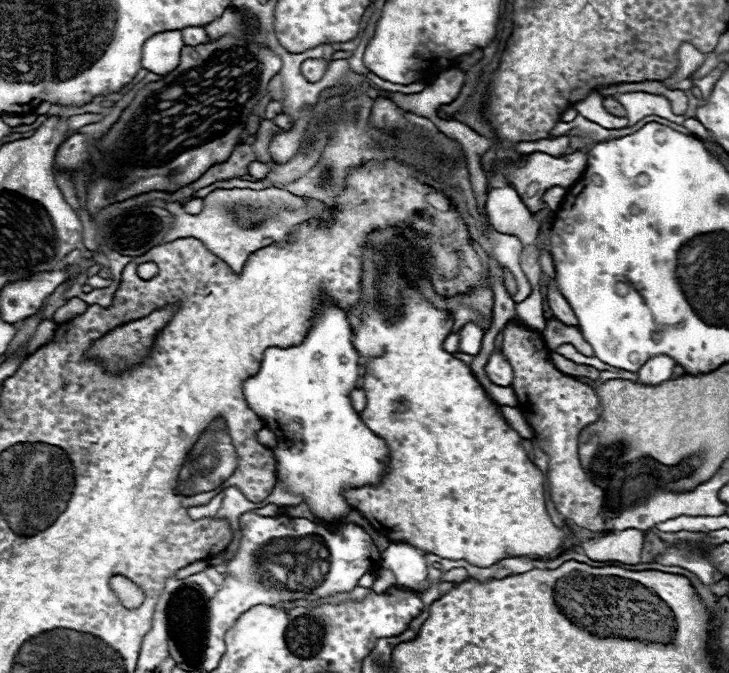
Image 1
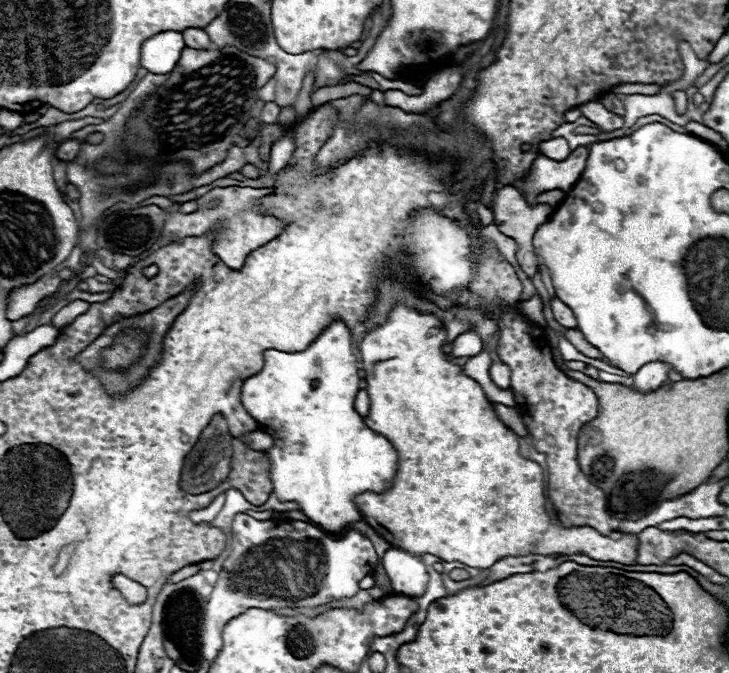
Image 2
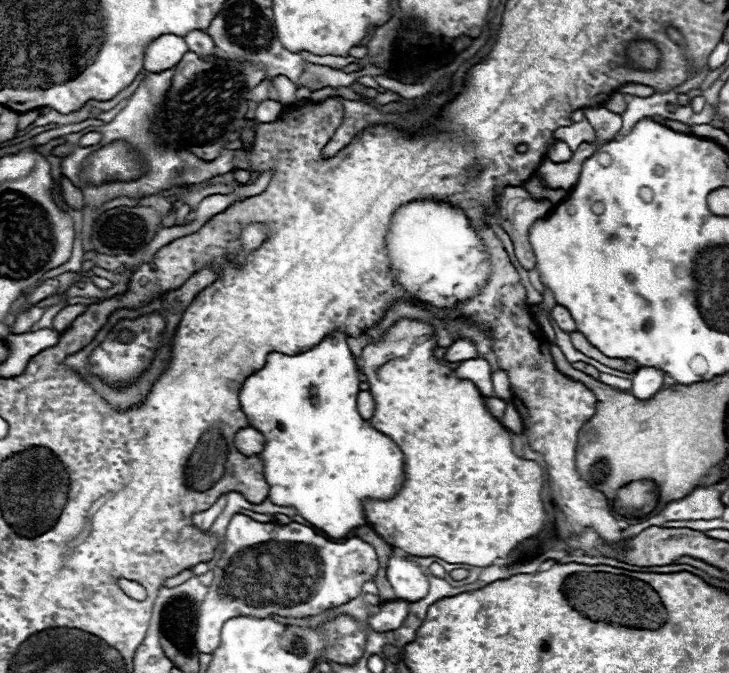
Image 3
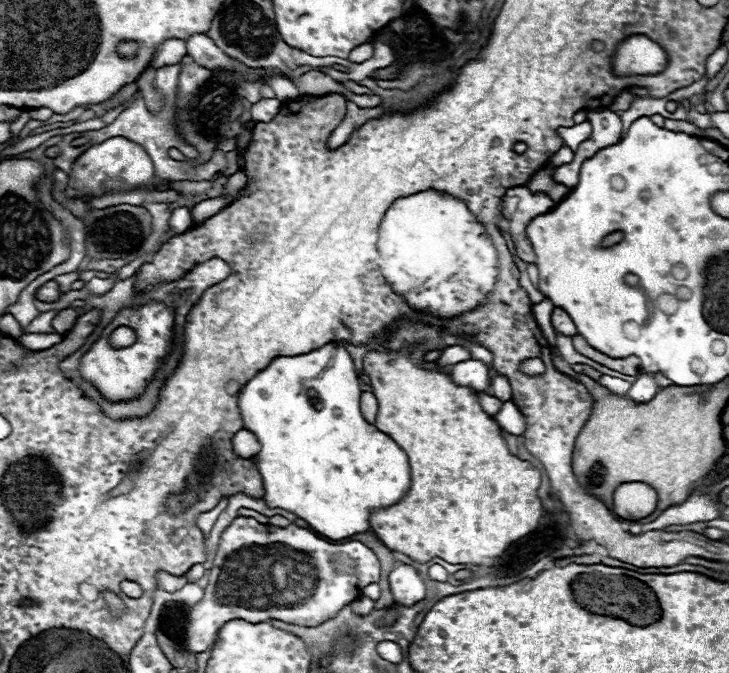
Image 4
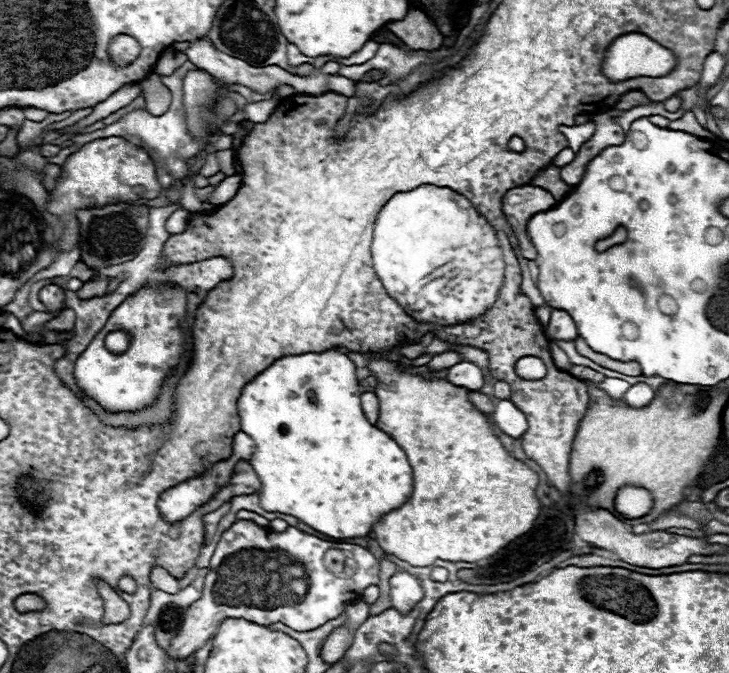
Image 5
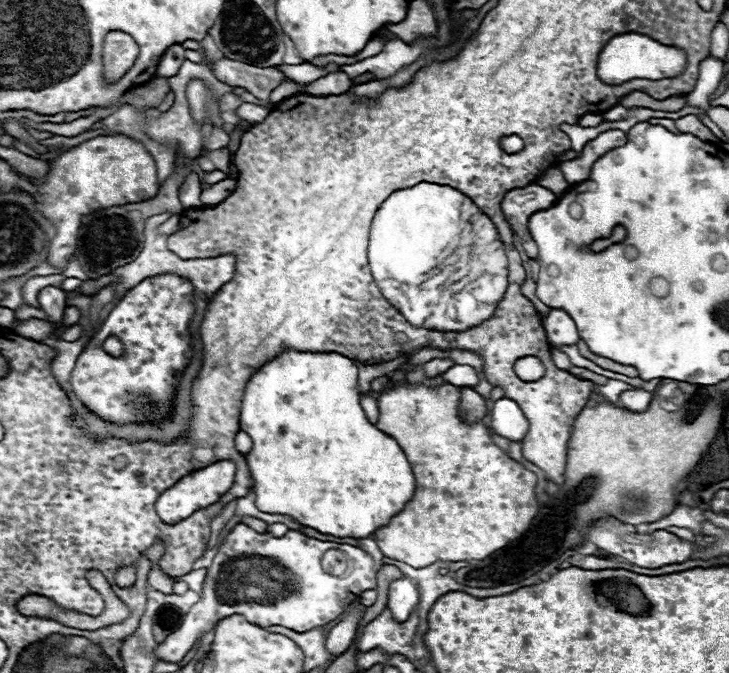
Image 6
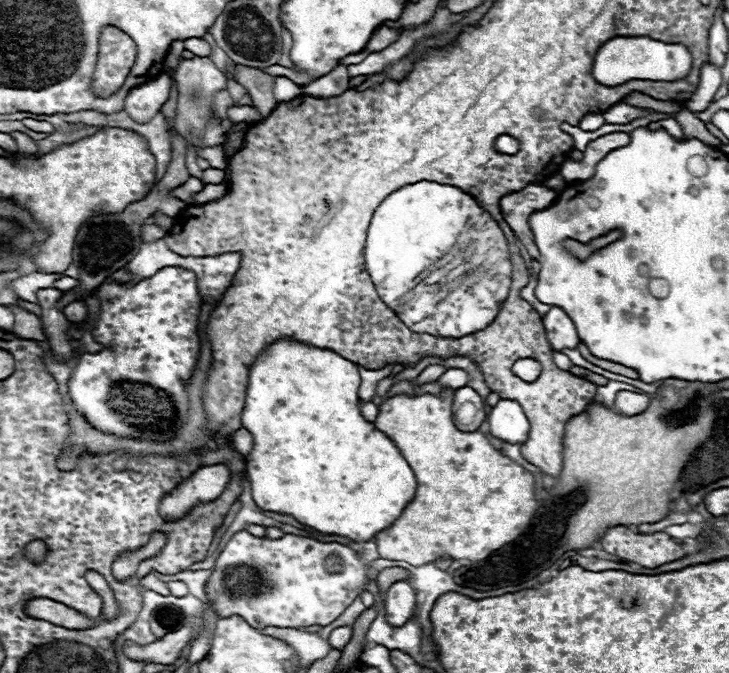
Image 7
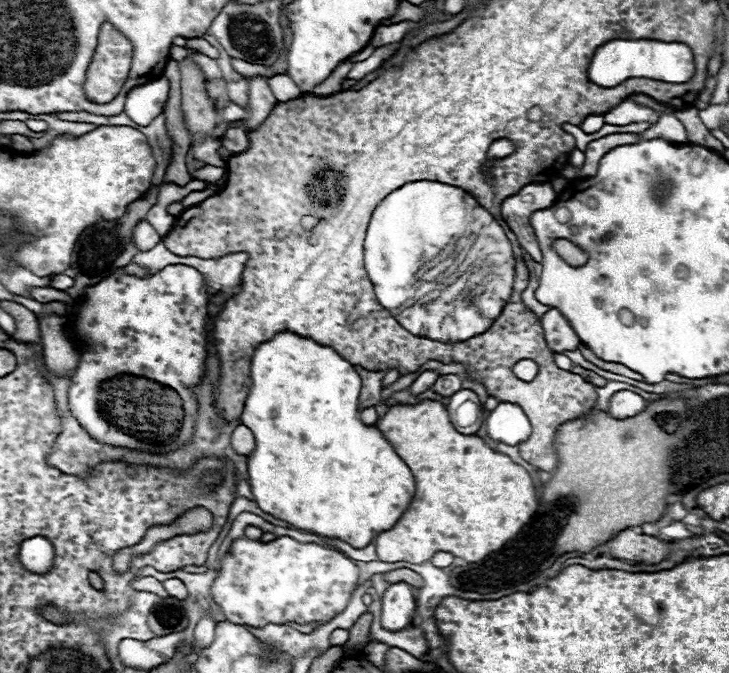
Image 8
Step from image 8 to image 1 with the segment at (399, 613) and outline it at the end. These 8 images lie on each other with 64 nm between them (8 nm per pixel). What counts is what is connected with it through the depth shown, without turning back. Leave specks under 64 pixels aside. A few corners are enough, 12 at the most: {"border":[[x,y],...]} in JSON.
{"border":[[390,542],[380,566],[396,574],[396,586],[420,592],[428,578],[424,552]]}

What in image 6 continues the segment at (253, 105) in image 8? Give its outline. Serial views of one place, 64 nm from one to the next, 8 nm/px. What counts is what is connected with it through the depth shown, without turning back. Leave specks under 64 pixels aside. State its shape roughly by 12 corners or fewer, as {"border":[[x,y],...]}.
{"border":[[208,60],[216,76],[242,86],[268,106],[270,92],[286,78],[276,68]]}

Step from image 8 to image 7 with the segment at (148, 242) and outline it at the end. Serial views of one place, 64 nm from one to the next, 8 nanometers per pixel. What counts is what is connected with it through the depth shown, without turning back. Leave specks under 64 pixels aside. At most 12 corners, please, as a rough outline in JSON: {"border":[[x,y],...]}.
{"border":[[144,224],[140,230],[142,242],[164,238],[166,232],[154,224]]}

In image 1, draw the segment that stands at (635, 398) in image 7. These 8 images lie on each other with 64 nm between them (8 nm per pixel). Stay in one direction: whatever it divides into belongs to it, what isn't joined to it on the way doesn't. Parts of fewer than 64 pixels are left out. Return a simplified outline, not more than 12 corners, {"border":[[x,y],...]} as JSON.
{"border":[[650,358],[638,370],[638,382],[658,386],[672,378],[674,360]]}

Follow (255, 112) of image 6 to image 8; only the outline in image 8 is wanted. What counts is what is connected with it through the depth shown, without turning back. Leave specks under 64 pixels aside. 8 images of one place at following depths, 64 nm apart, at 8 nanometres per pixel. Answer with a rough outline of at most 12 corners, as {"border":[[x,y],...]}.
{"border":[[232,100],[218,112],[224,122],[248,118],[248,110]]}

